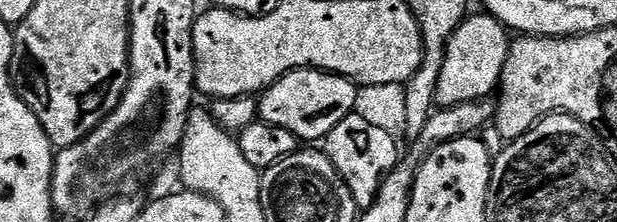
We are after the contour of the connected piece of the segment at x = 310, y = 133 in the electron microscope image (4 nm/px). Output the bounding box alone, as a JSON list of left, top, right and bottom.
[258,69,357,143]

